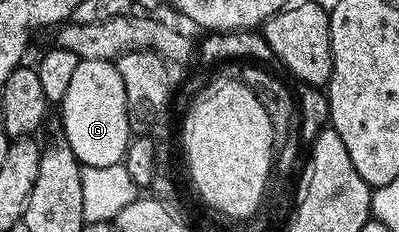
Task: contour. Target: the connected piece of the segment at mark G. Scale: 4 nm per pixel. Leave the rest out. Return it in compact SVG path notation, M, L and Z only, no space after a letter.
M110 60L78 62L71 85L59 104L61 123L65 126L64 142L73 150L77 162L86 167L115 165L125 158L131 132L127 121L127 105L123 81Z

